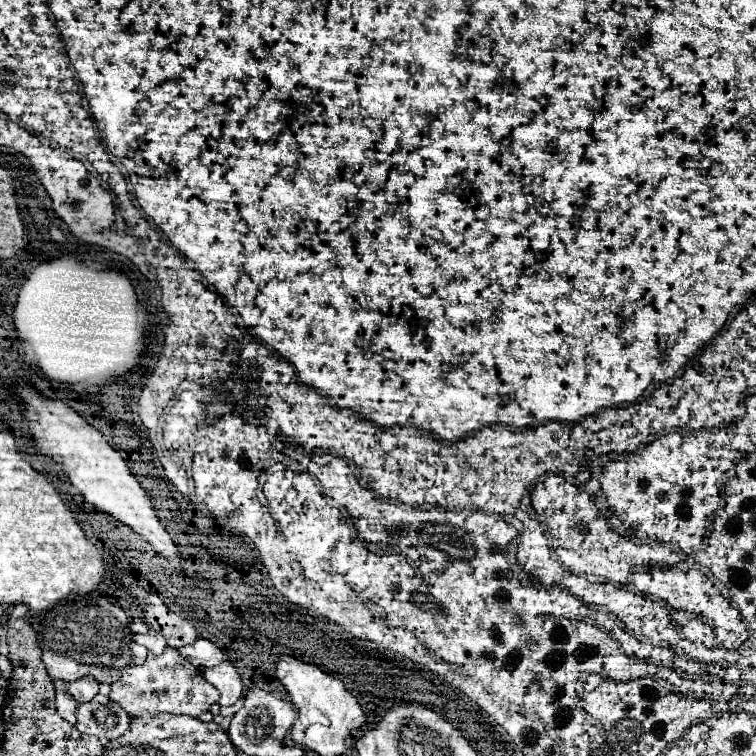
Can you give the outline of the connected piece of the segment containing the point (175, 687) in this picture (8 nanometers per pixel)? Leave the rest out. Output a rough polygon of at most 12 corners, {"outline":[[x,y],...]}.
{"outline":[[166,648],[126,666],[108,698],[130,716],[196,718],[220,692]]}

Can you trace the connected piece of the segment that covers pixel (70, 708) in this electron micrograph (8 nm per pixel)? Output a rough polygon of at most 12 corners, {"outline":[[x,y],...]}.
{"outline":[[56,686],[56,710],[72,726],[78,702]]}

